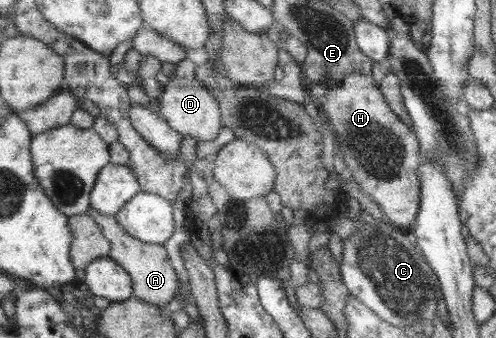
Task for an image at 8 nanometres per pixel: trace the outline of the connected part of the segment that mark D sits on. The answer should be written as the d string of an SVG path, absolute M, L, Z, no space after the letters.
M190 78L171 80L160 97L160 102L162 115L168 119L172 128L178 129L186 136L210 142L220 136L225 126L218 98L206 88L201 80Z

